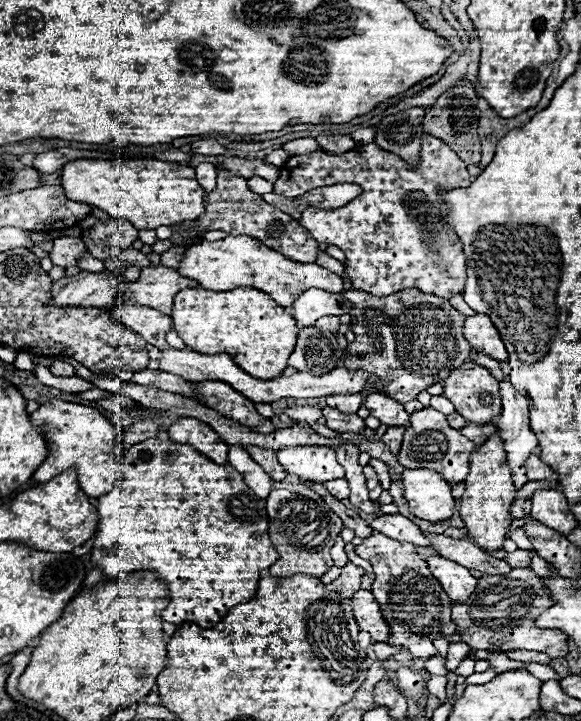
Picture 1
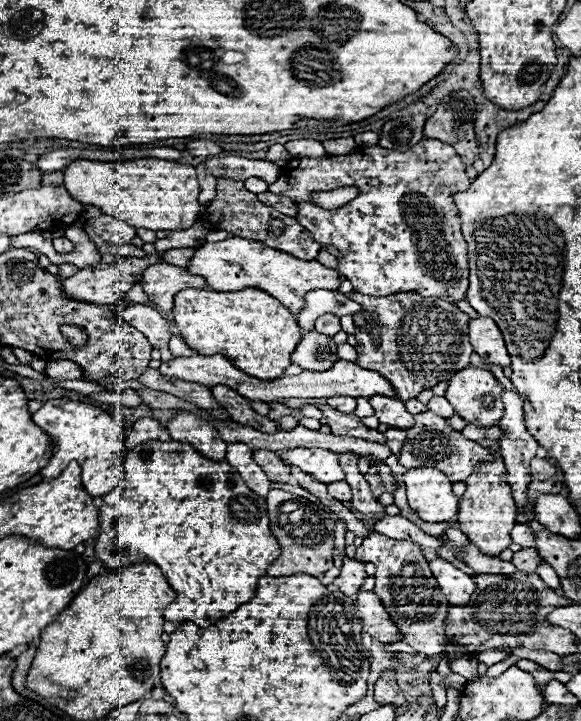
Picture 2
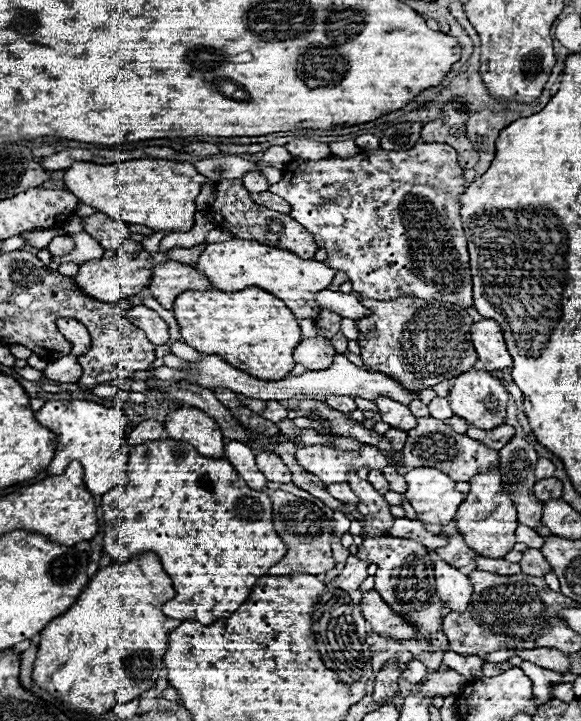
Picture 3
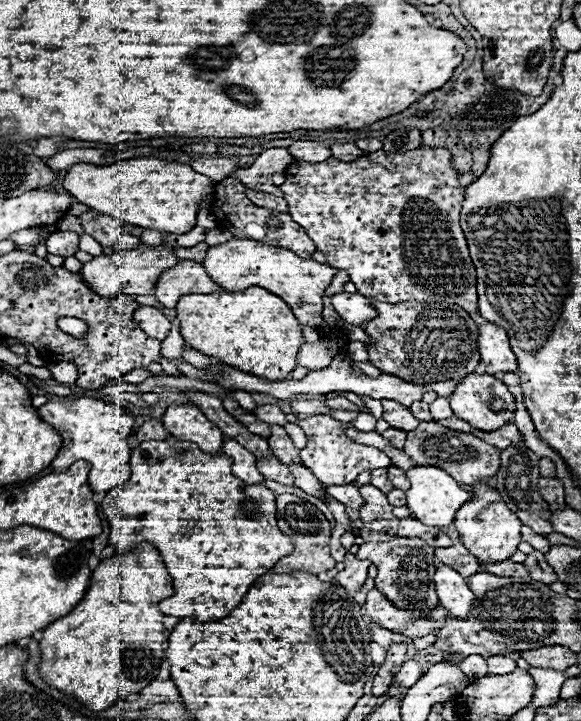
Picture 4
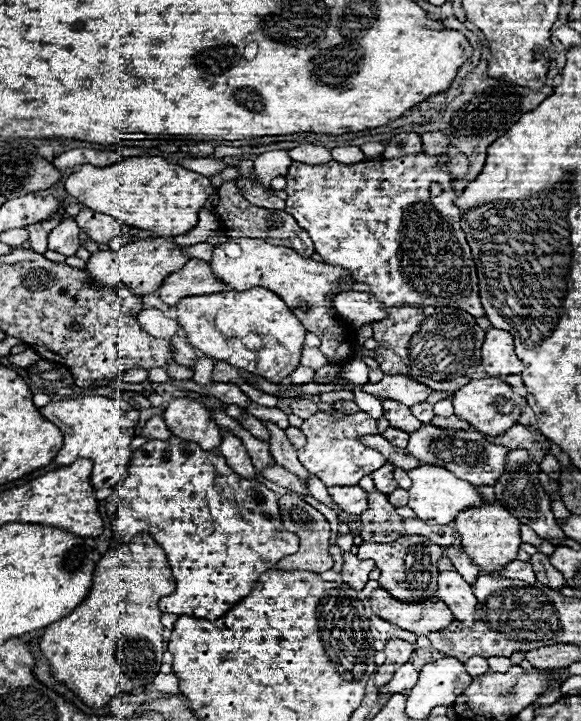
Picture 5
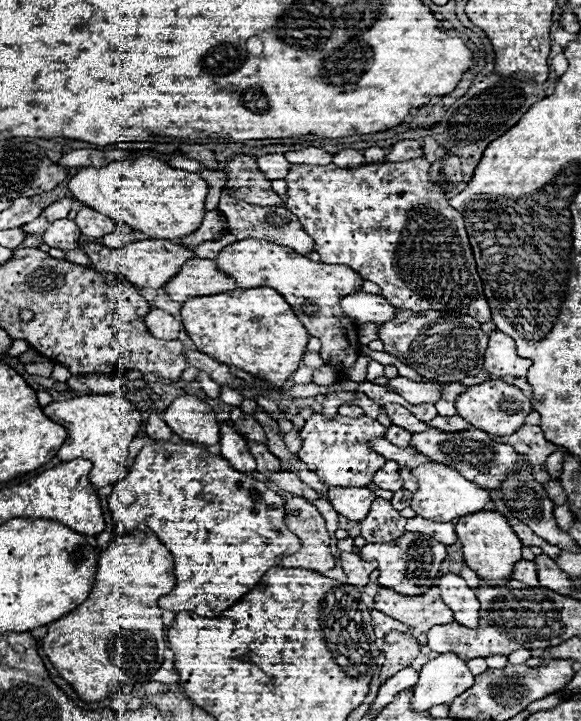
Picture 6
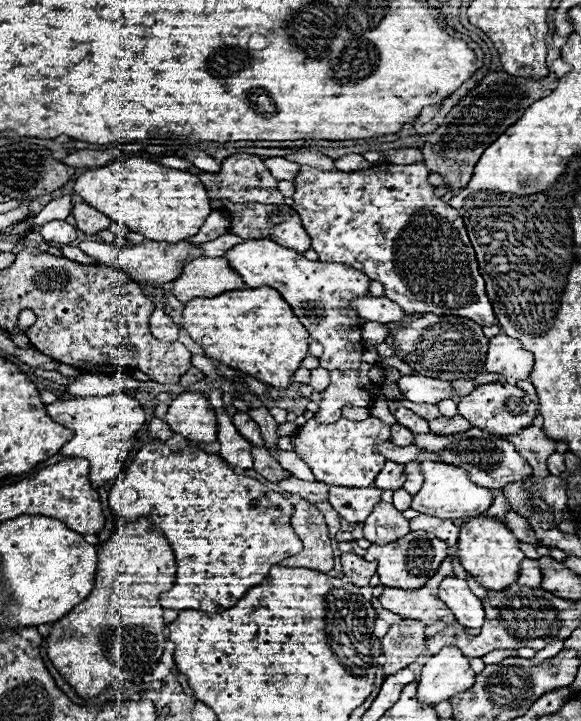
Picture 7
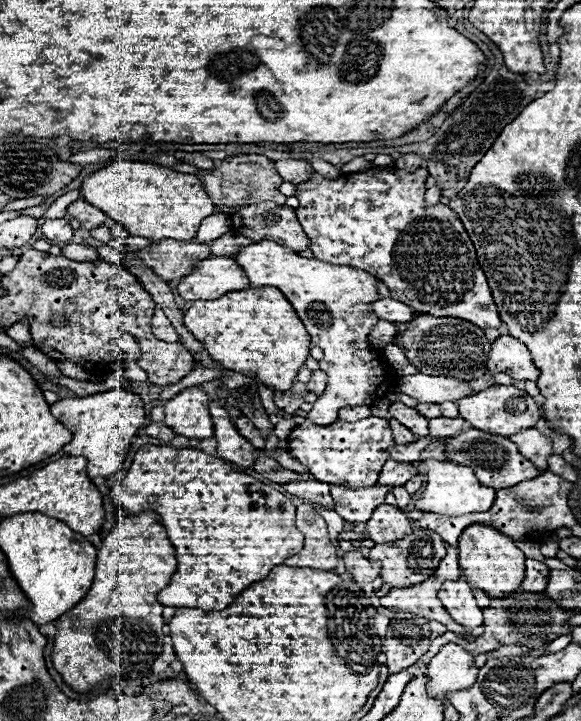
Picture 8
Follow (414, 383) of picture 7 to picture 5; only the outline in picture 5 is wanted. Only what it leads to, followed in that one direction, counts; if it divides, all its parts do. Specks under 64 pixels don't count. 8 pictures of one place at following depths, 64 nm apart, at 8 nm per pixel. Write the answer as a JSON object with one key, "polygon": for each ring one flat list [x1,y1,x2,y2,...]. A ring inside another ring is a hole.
{"polygon":[[396,374,396,376,384,376,382,382,378,384,364,384,362,386,364,392,374,394,378,398,390,398,390,400,398,400,406,406,414,406,414,404,422,404,428,400,428,396,432,394,432,388,428,388,426,384,414,382,408,376]]}

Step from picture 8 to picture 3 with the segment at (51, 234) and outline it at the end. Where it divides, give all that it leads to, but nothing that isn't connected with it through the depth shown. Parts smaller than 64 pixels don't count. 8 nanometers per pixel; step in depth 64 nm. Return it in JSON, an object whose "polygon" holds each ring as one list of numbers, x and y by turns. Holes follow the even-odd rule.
{"polygon":[[68,234,56,236,56,238,50,240,48,250,50,250,50,254,54,254,54,256,66,256,66,254,70,254,70,252,74,250,74,240,72,240]]}

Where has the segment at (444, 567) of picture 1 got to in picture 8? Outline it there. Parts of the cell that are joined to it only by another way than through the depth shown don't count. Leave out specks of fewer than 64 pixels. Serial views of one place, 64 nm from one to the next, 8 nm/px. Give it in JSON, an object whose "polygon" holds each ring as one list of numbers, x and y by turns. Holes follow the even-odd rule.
{"polygon":[[446,580,438,592,448,614,468,630,474,630,482,624,482,610,476,606,472,588,464,580]]}

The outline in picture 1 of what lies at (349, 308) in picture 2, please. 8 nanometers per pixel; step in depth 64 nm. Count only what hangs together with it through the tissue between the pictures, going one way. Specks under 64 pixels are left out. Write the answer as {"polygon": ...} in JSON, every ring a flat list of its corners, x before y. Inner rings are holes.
{"polygon":[[310,288,298,296,292,316,300,326,314,326,314,322,322,316,342,316,354,308,342,294,332,294,320,288]]}

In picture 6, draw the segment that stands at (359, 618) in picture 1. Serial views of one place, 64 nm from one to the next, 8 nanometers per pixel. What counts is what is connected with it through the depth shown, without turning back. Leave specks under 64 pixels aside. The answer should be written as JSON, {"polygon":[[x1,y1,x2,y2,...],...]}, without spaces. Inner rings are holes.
{"polygon":[[438,584,418,596,404,596,392,588,380,588,374,602,376,610,404,622,410,628,416,628,418,632,428,632,432,626,454,622,454,614,440,600]]}

